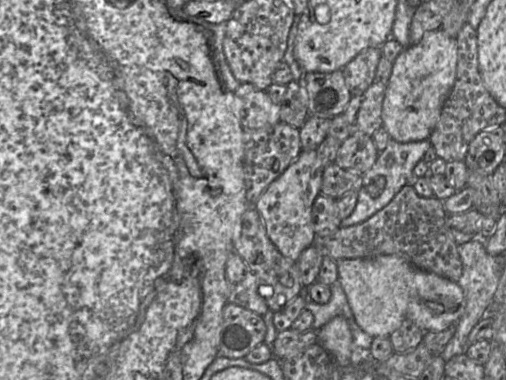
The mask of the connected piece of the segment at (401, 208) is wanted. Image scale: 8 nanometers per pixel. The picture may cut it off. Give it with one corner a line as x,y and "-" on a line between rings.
407,184
388,205
368,220
346,228
340,227
329,236
316,235
313,245
323,257
335,261
396,255
421,270
458,282
462,275
462,261
458,244
447,226
447,217
443,201
436,197
421,197
412,184

